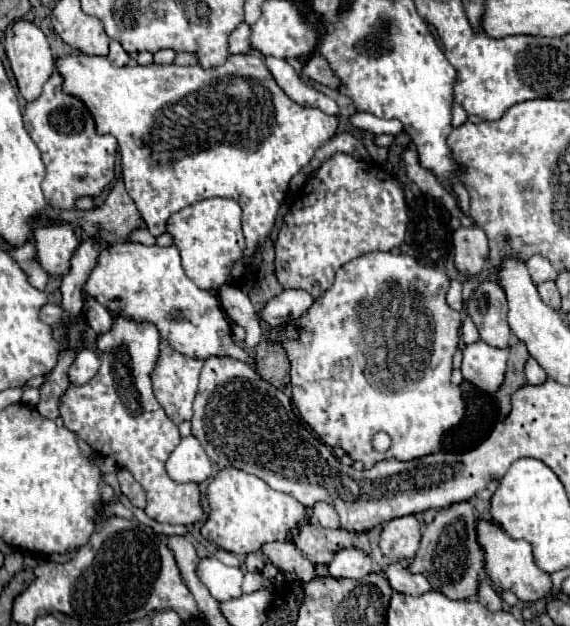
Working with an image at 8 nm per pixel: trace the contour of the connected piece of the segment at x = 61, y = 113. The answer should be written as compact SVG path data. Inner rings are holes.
M59 73L49 77L39 99L27 103L23 119L31 139L41 151L41 159L47 169L43 193L53 209L73 209L77 197L99 195L113 181L117 141L111 135L97 135L87 107L77 97L65 95L61 91Z

